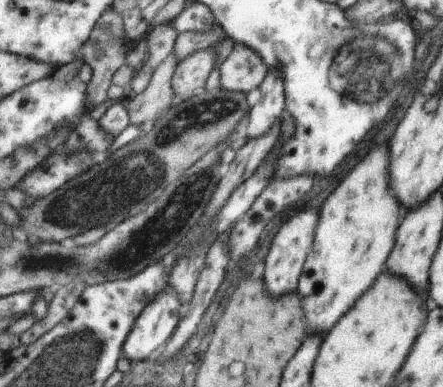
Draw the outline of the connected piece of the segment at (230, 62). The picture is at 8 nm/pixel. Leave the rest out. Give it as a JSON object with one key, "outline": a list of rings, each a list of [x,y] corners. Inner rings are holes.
{"outline":[[[235,43],[231,55],[220,66],[220,88],[225,91],[247,93],[259,87],[265,80],[269,68],[264,64],[260,54],[248,45]]]}

